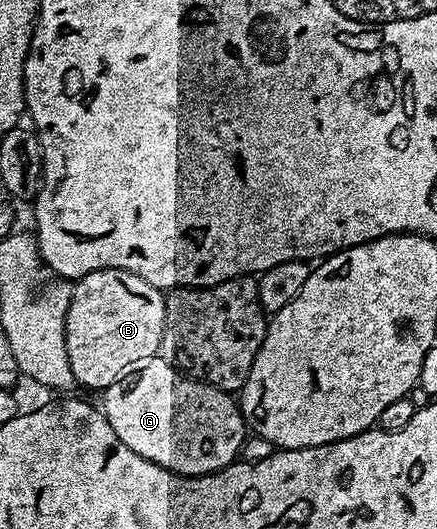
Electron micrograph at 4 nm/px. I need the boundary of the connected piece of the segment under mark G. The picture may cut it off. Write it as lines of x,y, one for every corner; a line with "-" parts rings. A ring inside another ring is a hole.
159,356
148,358
132,376
111,384
100,398
100,409
115,428
115,436
131,452
175,474
196,476
227,468
238,461
247,439
245,417
230,391
197,382

